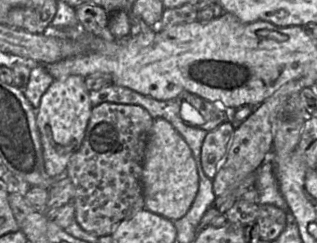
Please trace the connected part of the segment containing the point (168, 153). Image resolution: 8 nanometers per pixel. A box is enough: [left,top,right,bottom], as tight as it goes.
[141,118,199,221]

